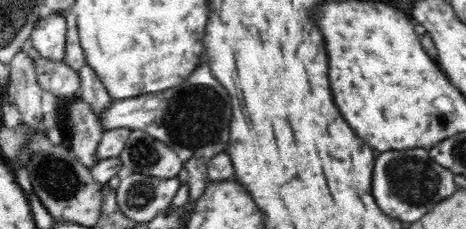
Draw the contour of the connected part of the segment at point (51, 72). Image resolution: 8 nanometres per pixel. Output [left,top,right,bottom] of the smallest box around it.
[33,57,79,100]

